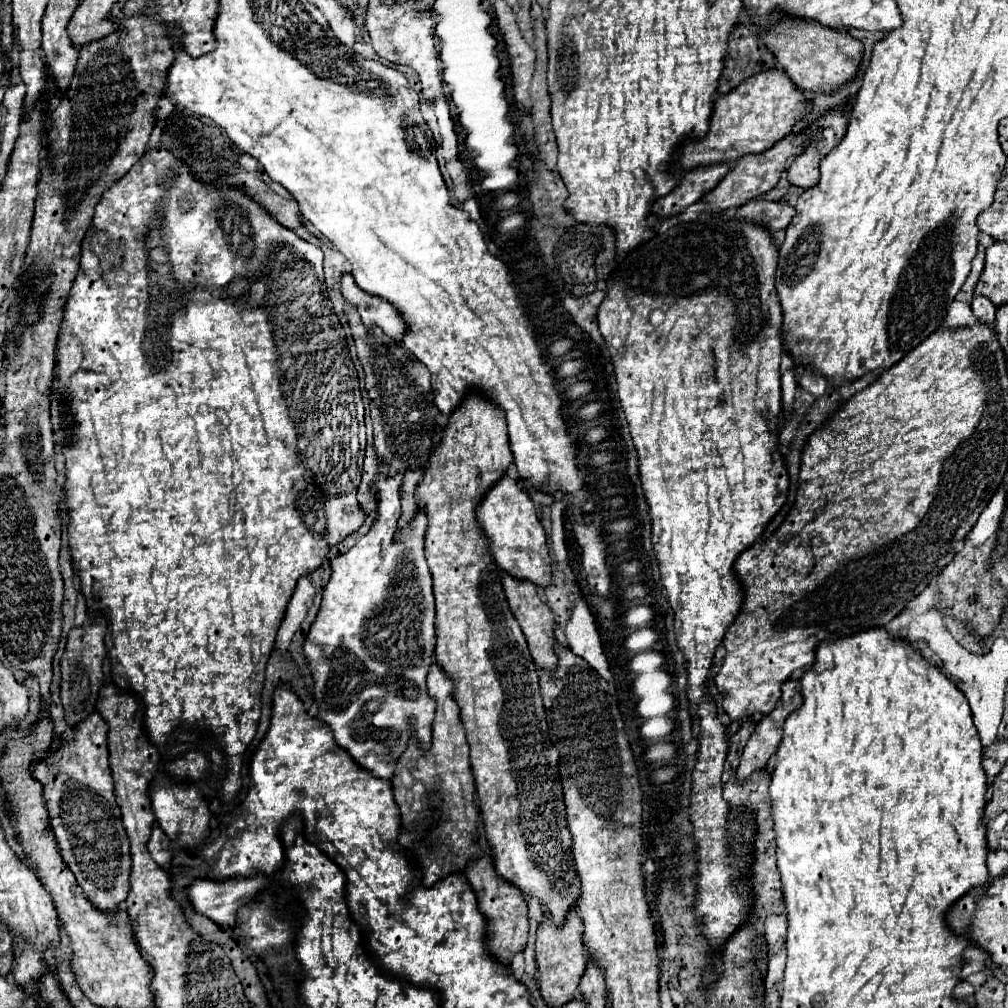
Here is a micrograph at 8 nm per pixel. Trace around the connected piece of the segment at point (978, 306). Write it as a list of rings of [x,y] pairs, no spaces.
[[[974,295],[974,299],[972,299],[972,311],[974,311],[974,315],[976,315],[976,319],[978,319],[980,323],[992,327],[994,317],[996,317],[996,307],[994,307],[986,297]]]

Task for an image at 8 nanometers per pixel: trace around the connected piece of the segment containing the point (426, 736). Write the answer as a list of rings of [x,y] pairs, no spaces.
[[[382,465],[372,483],[376,493],[374,499],[378,503],[378,519],[352,549],[330,561],[332,577],[324,587],[322,607],[304,645],[304,655],[308,657],[314,675],[314,697],[320,707],[318,719],[332,727],[336,743],[344,747],[358,765],[384,779],[392,777],[396,761],[408,745],[408,719],[418,719],[418,739],[422,747],[430,747],[430,727],[434,719],[434,701],[426,693],[426,673],[436,645],[432,575],[424,559],[426,517],[418,511],[418,517],[414,517],[410,527],[400,535],[400,541],[392,541],[400,517],[400,485],[402,475],[388,477],[388,469]]]

